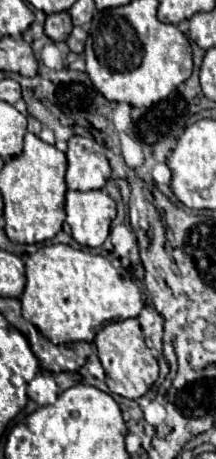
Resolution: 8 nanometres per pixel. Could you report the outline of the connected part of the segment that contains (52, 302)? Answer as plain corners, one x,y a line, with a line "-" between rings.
46,245
38,249
34,255
28,257
26,261
26,287
20,296
22,305
22,315
30,323
46,335
52,343
72,343
72,341
92,341
98,327
104,325
104,321
118,321
118,319
128,319
136,317
144,303
140,297
140,289
136,287
134,279
124,267
115,267
108,256
94,255
88,251
74,249
70,245

